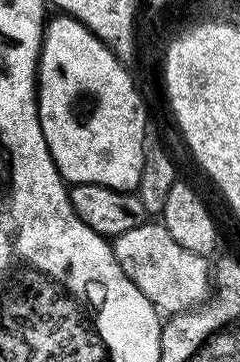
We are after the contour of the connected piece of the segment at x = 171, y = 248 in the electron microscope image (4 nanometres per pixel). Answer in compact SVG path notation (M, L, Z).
M160 223L132 227L132 231L124 231L124 235L113 238L112 244L121 270L159 312L166 315L183 313L199 308L209 298L212 289L209 258L186 251Z

